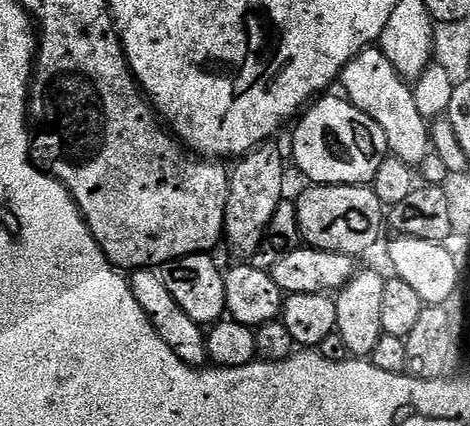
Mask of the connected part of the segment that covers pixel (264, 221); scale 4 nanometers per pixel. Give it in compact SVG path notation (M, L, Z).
M273 142L258 146L242 157L237 168L230 173L230 192L227 195L223 233L225 244L234 248L238 259L249 260L266 239L269 222L276 213L277 206L284 199L285 154Z

